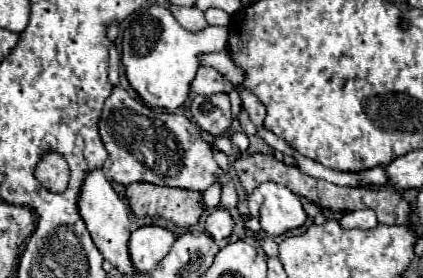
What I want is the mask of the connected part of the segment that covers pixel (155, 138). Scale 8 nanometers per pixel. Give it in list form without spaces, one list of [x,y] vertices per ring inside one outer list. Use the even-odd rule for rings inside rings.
[[[117,86],[105,100],[99,132],[109,152],[109,158],[103,166],[103,174],[109,182],[125,186],[131,182],[149,182],[195,192],[205,192],[211,184],[221,184],[221,206],[237,206],[237,192],[231,176],[219,168],[213,158],[211,144],[201,136],[199,126],[193,124],[185,114],[169,114],[159,108],[149,108]]]

